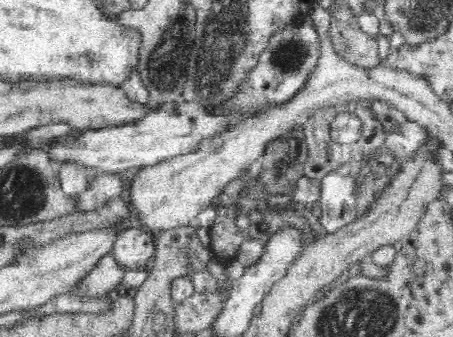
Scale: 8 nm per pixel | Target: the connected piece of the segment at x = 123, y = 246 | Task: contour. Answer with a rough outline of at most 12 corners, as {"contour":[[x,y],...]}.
{"contour":[[140,226],[122,229],[112,244],[125,271],[148,268],[155,236]]}

